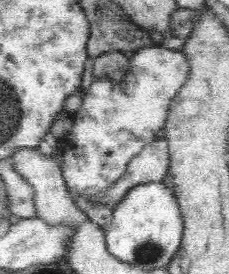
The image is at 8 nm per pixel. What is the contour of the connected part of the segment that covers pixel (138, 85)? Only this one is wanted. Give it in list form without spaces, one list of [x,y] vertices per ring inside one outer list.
[[[161,45],[143,47],[130,53],[129,64],[131,64],[131,71],[128,71],[123,83],[115,84],[107,78],[93,81],[89,91],[82,94],[82,105],[72,114],[74,124],[71,130],[61,140],[57,139],[57,151],[53,157],[61,164],[67,189],[89,201],[97,200],[94,197],[99,192],[104,192],[114,181],[117,181],[119,176],[125,173],[129,161],[154,141],[158,131],[164,129],[172,100],[190,77],[187,53],[163,48]]]

